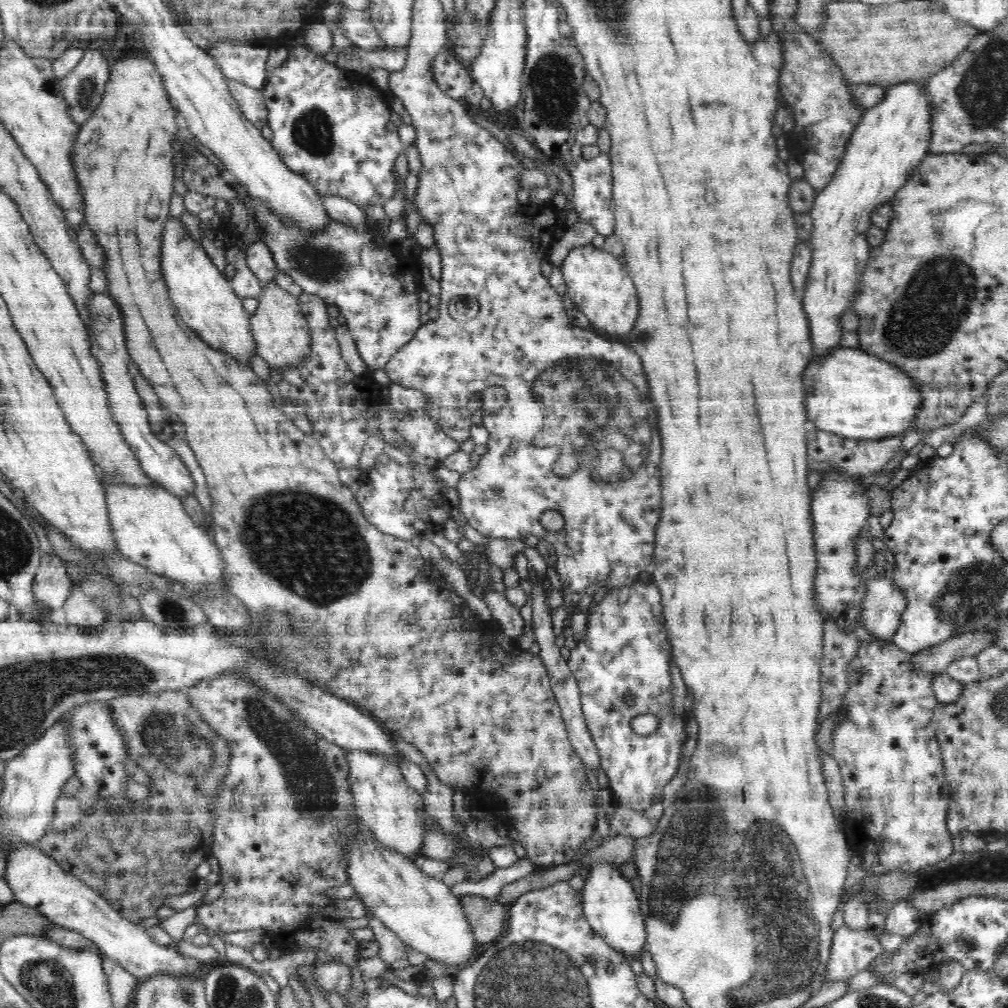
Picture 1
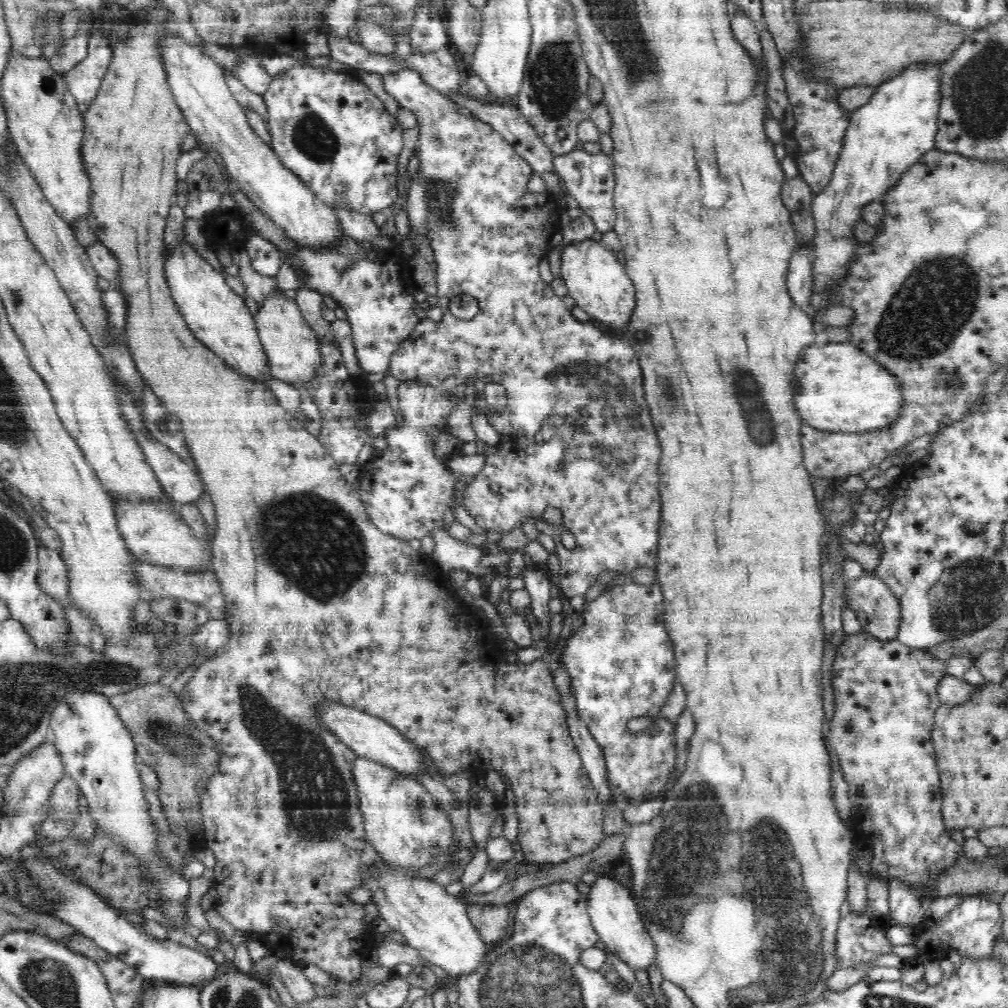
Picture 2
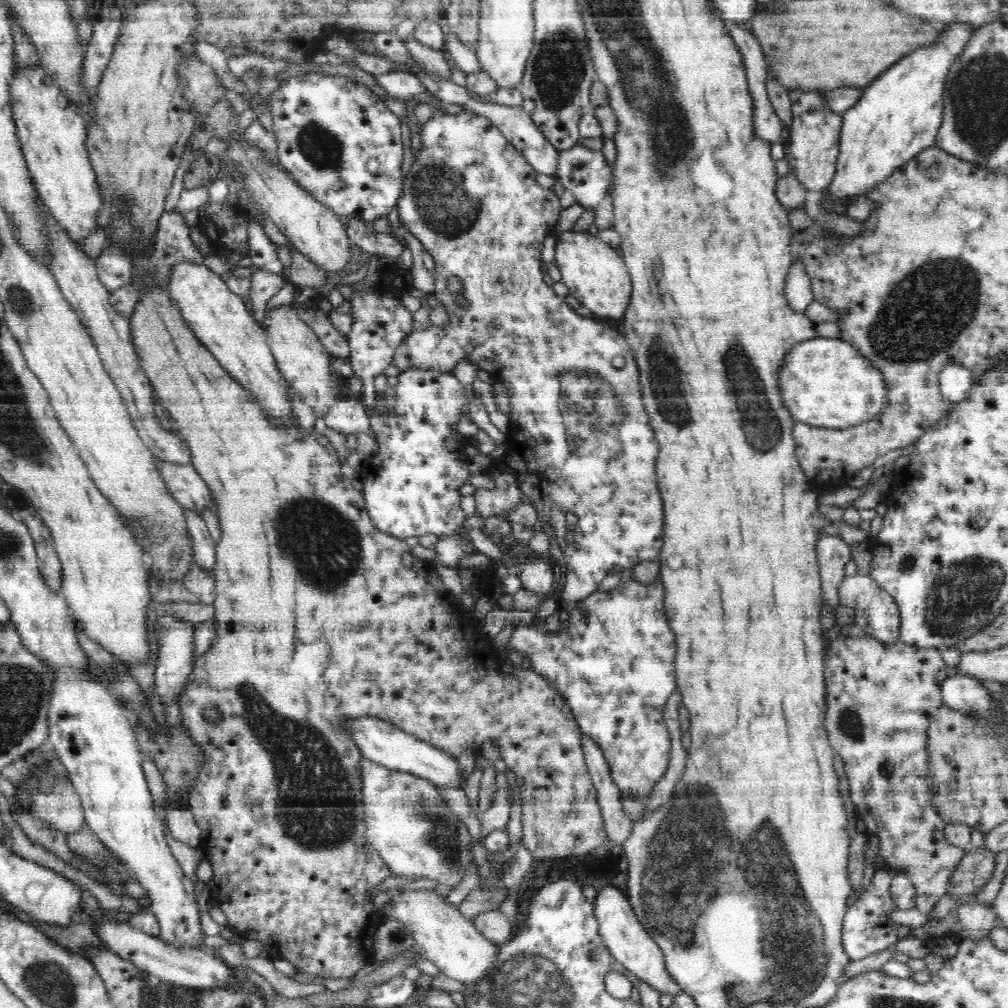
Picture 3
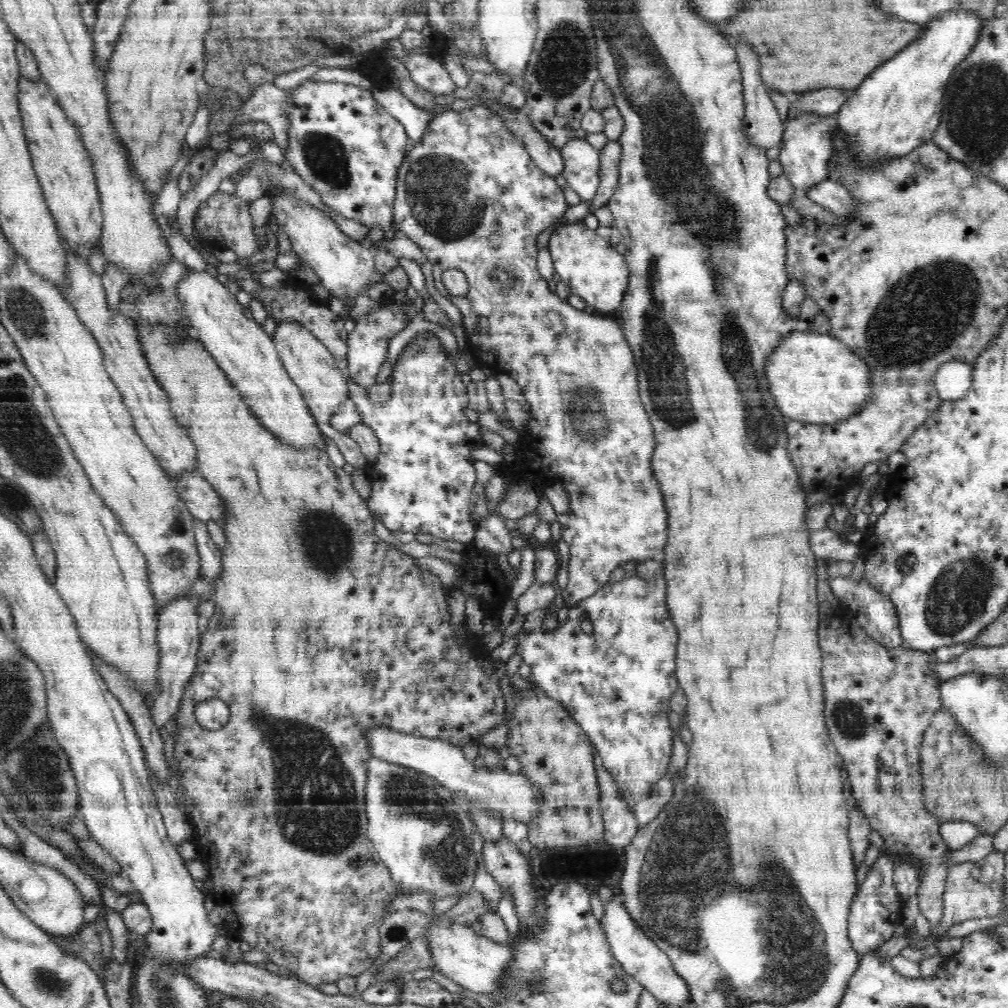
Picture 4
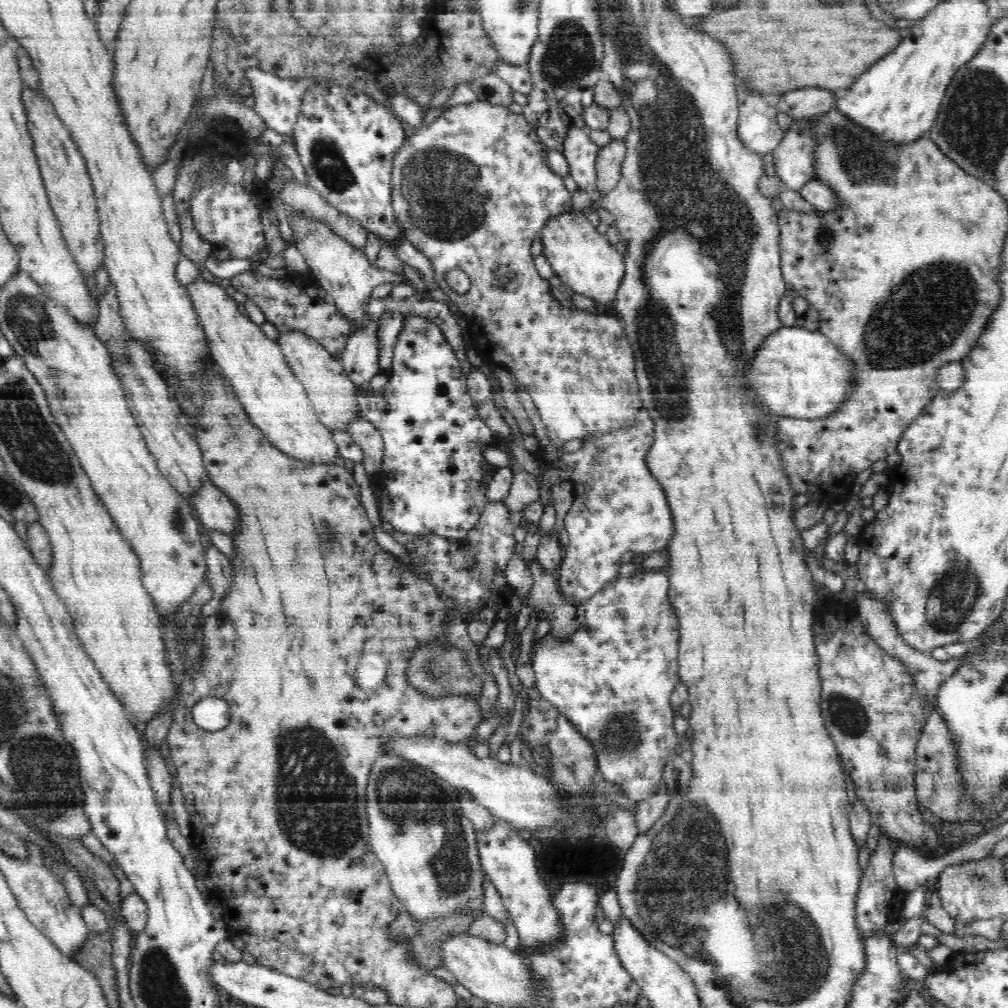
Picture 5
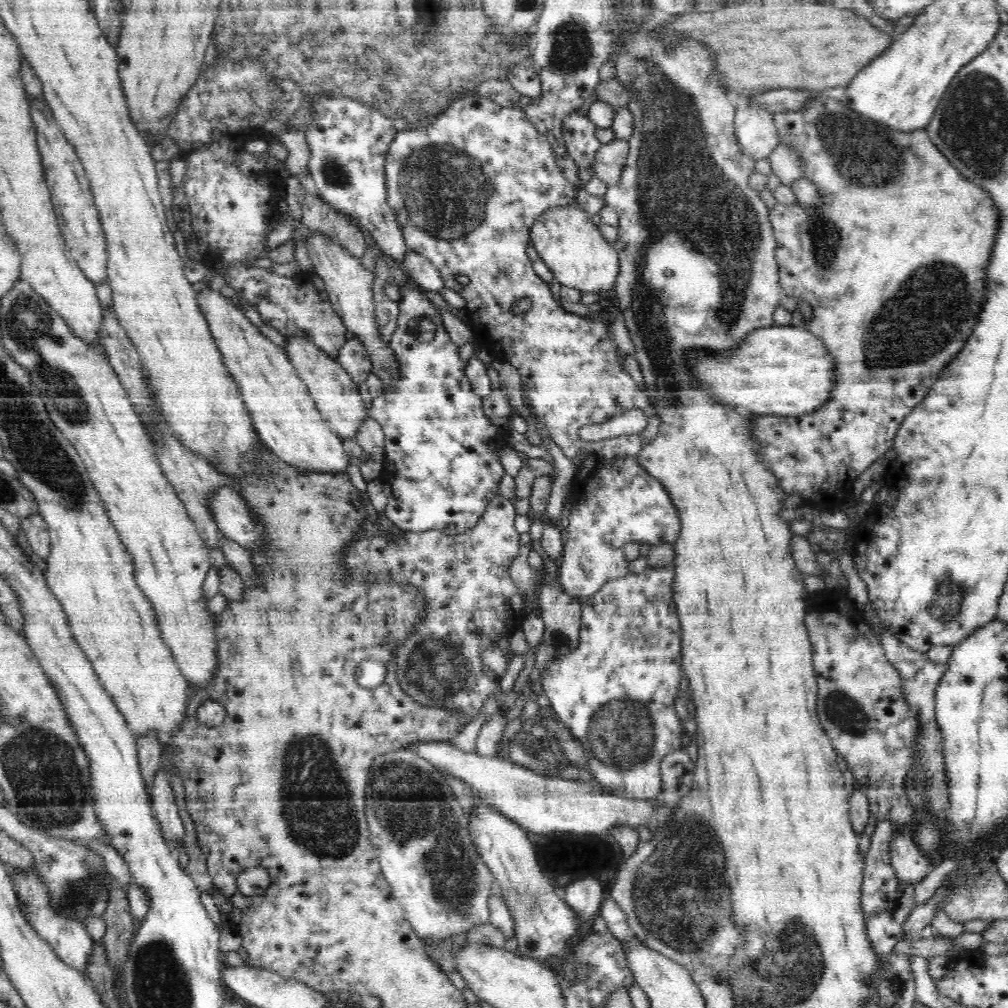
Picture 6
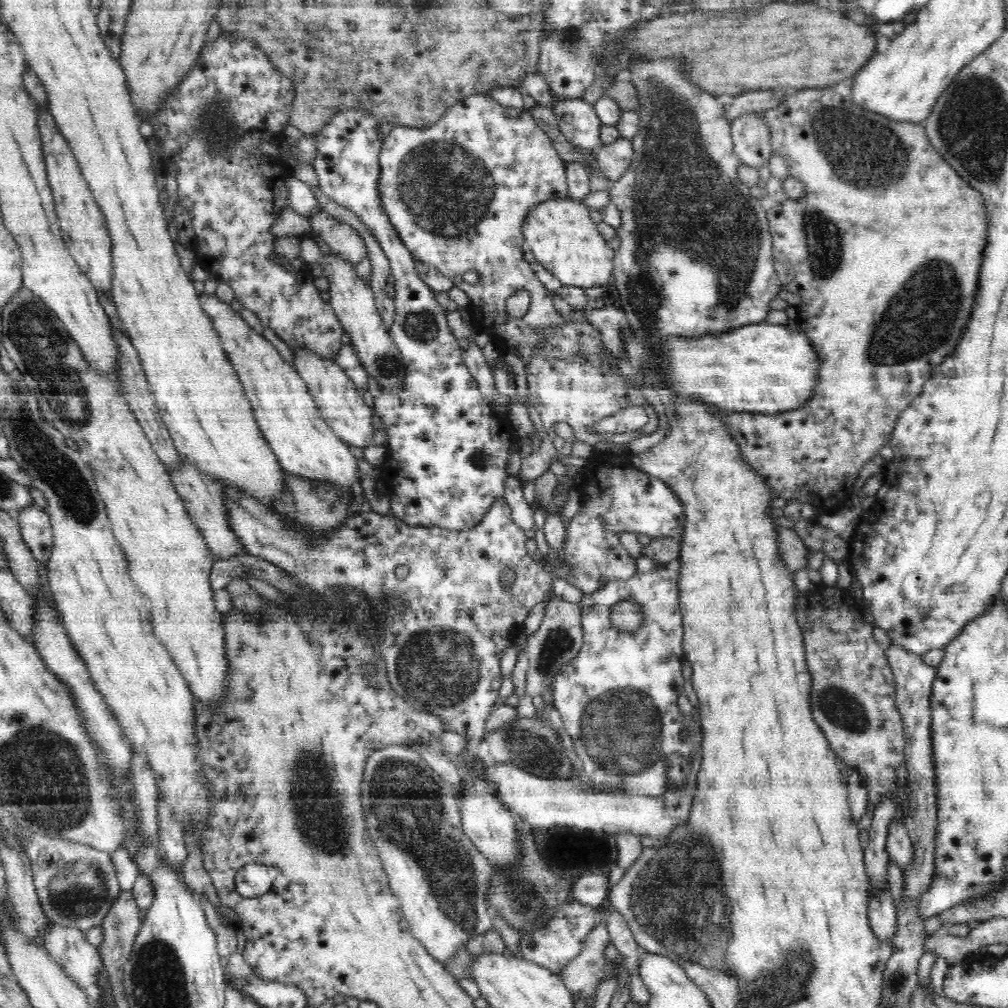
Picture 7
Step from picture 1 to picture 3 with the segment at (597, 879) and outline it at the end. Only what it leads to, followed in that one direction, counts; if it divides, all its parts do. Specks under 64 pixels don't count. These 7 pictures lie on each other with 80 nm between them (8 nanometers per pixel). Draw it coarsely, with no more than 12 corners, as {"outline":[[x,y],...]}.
{"outline":[[602,888],[604,945],[640,981],[674,998],[682,987],[625,892]]}

